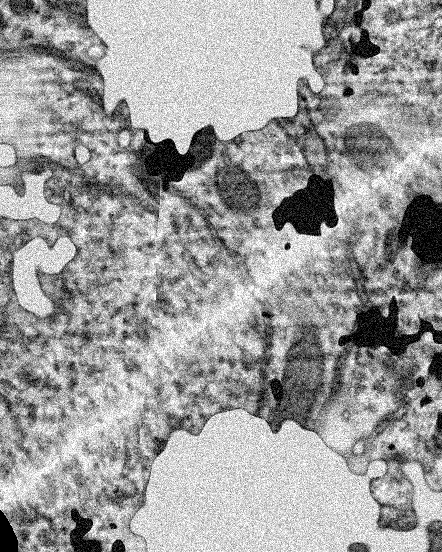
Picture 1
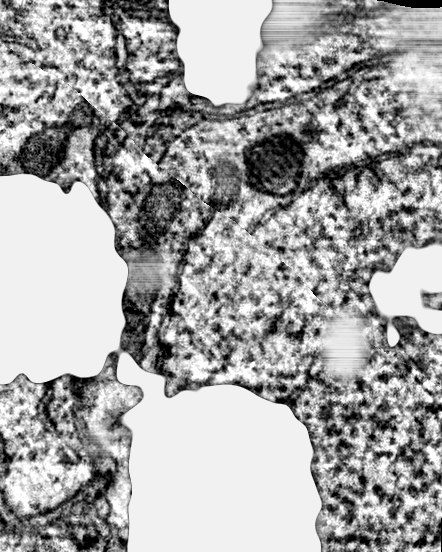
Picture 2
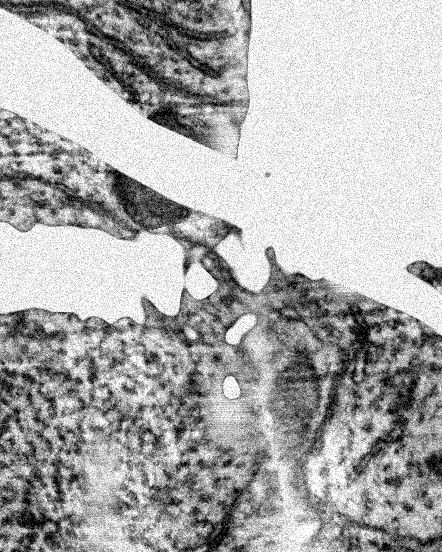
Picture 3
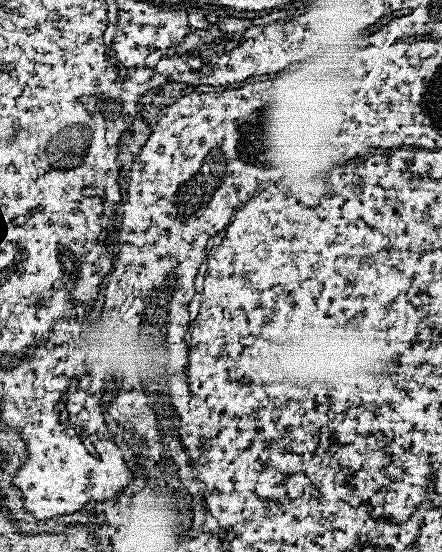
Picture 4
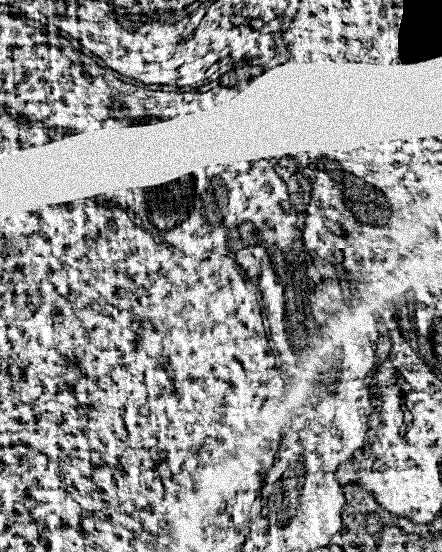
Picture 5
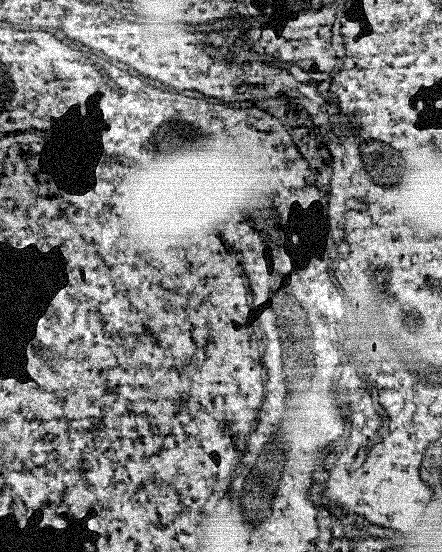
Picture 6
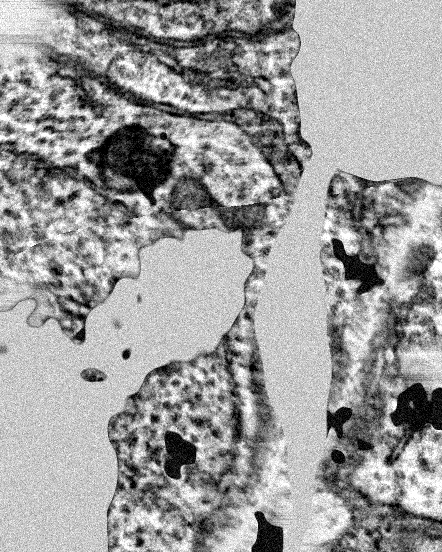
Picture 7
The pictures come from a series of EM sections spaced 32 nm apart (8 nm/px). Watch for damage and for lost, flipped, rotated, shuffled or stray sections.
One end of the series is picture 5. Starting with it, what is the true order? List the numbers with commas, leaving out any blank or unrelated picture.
5, 2, 6, 4, 7, 1, 3

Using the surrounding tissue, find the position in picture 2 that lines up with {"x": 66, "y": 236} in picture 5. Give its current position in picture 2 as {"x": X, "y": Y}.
{"x": 375, "y": 209}

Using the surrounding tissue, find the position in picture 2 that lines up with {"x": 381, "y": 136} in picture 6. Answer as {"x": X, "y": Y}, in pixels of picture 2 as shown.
{"x": 44, "y": 124}

